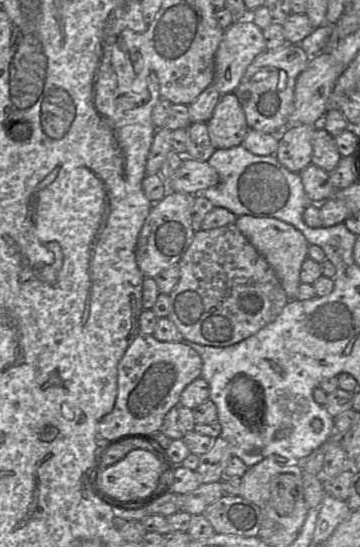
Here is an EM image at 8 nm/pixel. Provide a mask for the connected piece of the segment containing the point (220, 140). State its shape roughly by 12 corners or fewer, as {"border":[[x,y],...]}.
{"border":[[235,93],[221,95],[206,123],[215,149],[249,131]]}

